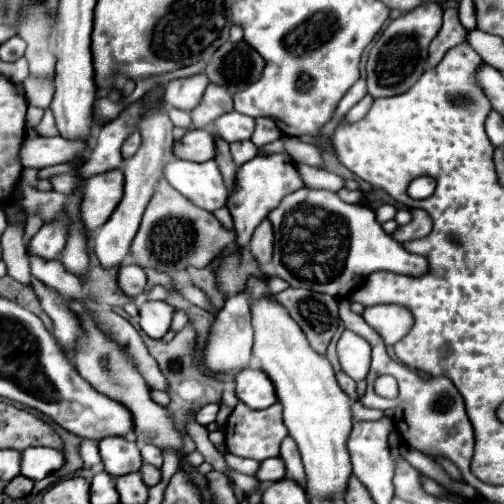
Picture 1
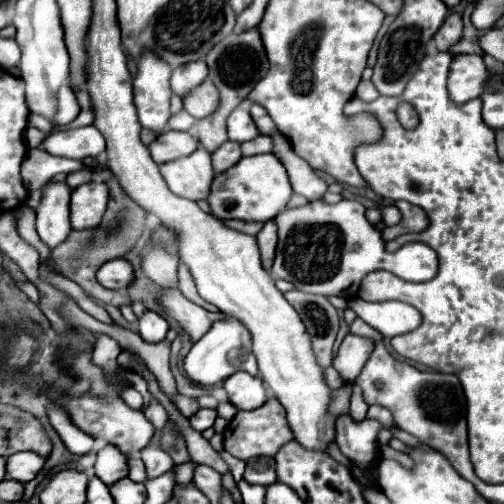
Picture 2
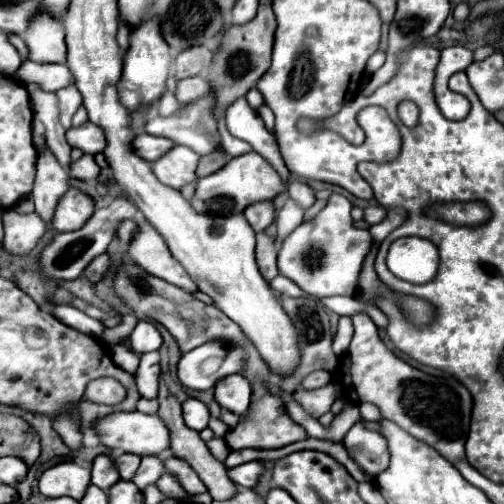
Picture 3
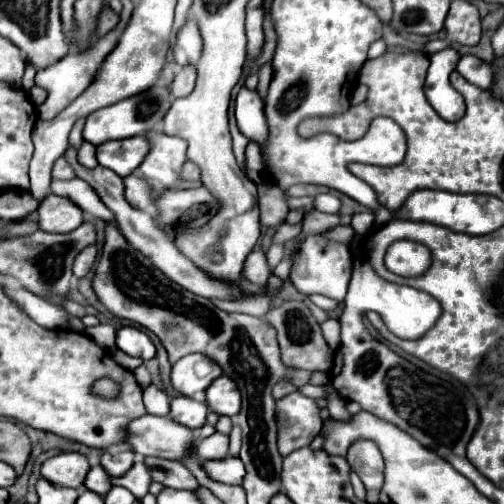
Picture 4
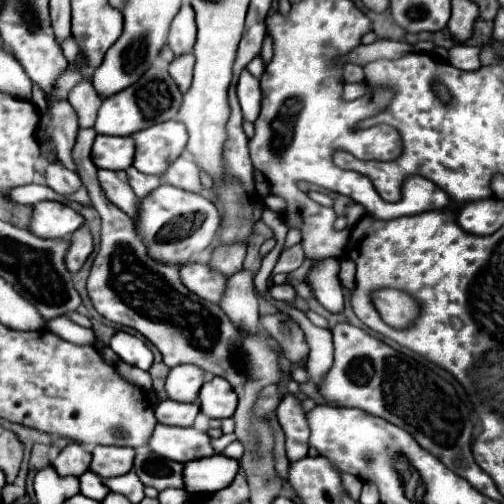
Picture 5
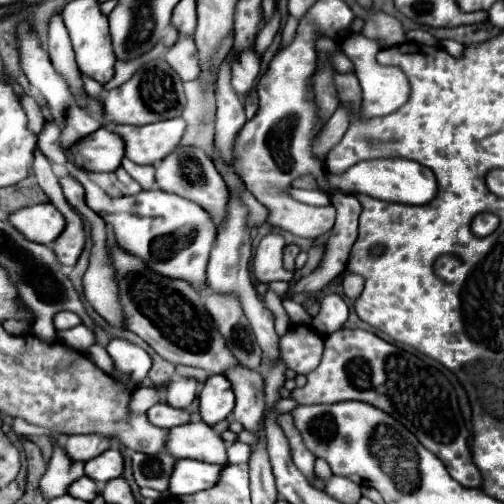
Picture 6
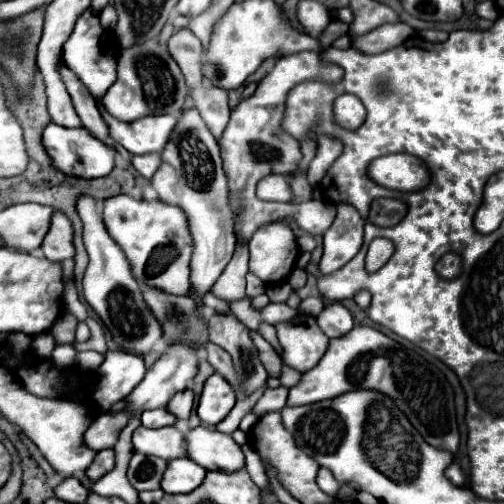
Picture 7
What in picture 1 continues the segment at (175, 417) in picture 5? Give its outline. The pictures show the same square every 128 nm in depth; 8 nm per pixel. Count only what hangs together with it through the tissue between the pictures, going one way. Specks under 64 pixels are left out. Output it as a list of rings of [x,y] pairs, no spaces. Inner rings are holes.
[[[208,404],[196,414],[196,422],[202,426],[208,426],[216,420],[216,414],[218,414],[218,404]]]

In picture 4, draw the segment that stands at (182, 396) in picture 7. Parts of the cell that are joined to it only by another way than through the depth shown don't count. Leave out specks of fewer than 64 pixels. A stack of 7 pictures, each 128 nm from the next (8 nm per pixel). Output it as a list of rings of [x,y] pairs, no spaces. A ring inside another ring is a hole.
[[[188,354],[172,366],[172,386],[184,394],[194,396],[206,390],[212,380],[222,376],[222,368],[204,354]]]

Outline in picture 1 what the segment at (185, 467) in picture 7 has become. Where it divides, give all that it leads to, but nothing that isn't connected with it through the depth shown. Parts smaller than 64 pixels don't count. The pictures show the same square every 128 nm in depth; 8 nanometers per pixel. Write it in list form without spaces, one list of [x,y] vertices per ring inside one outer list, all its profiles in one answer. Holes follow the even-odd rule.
[[[268,458],[262,462],[258,470],[258,480],[260,482],[276,482],[286,476],[286,466],[282,458]]]

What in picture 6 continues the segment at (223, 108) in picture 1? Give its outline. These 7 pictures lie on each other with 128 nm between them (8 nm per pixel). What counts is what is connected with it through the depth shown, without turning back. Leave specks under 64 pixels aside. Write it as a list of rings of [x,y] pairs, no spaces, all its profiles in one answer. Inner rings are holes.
[[[180,38],[172,50],[166,52],[168,64],[174,68],[176,74],[180,74],[182,82],[196,80],[196,72],[200,72],[196,64],[196,44],[192,44],[192,38]]]

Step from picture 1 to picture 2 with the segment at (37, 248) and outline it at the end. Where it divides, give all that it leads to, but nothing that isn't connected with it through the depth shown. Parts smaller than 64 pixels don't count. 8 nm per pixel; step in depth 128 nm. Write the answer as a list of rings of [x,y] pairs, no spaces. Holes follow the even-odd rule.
[[[64,182],[46,184],[44,196],[36,214],[36,230],[40,240],[52,250],[62,244],[72,226],[70,226],[70,188]]]

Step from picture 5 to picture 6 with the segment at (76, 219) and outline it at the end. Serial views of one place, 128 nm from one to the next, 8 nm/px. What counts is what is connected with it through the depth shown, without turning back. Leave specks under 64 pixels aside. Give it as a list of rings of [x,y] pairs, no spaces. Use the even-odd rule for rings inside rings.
[[[50,202],[22,208],[20,212],[14,212],[8,222],[20,228],[28,240],[36,240],[40,244],[52,244],[66,226],[66,218]]]

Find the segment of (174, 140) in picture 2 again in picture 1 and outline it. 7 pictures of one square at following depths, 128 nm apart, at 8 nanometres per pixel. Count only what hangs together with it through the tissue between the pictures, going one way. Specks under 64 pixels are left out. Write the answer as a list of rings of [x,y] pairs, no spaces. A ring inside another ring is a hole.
[[[192,130],[192,132],[186,132],[182,142],[178,142],[174,146],[174,154],[182,160],[208,162],[208,160],[216,158],[216,142],[210,132]]]

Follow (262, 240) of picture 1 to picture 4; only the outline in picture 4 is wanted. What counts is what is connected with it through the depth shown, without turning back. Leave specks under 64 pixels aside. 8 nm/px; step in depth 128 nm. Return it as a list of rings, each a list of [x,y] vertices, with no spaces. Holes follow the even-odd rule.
[[[254,250],[244,266],[244,276],[252,284],[266,284],[268,278],[272,276],[272,270],[266,262],[266,254],[262,250]]]

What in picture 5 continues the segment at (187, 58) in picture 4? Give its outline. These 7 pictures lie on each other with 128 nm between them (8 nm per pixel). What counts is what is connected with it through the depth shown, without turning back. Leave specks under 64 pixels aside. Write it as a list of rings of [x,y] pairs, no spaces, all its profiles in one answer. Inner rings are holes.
[[[186,2],[182,4],[176,20],[172,22],[170,34],[168,34],[168,46],[176,56],[192,52],[196,42],[196,22],[192,16],[192,6]]]

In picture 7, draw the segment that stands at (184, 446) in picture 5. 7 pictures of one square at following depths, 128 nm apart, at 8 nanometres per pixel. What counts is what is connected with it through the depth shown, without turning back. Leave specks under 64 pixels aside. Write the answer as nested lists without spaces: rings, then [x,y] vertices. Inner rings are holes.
[[[196,426],[186,434],[186,454],[206,470],[232,472],[244,466],[244,454],[240,446],[212,426]]]

